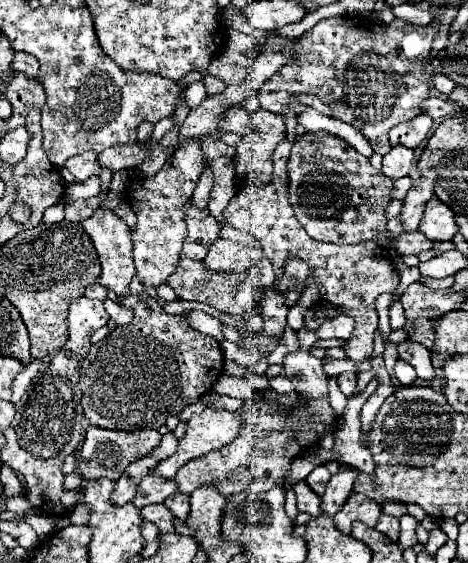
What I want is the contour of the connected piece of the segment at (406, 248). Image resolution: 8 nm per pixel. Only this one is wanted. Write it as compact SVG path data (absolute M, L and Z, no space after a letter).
M410 232L410 234L402 234L396 242L394 242L396 250L400 254L418 254L422 250L430 250L434 246L434 242L426 240L426 236L422 236L422 232Z

